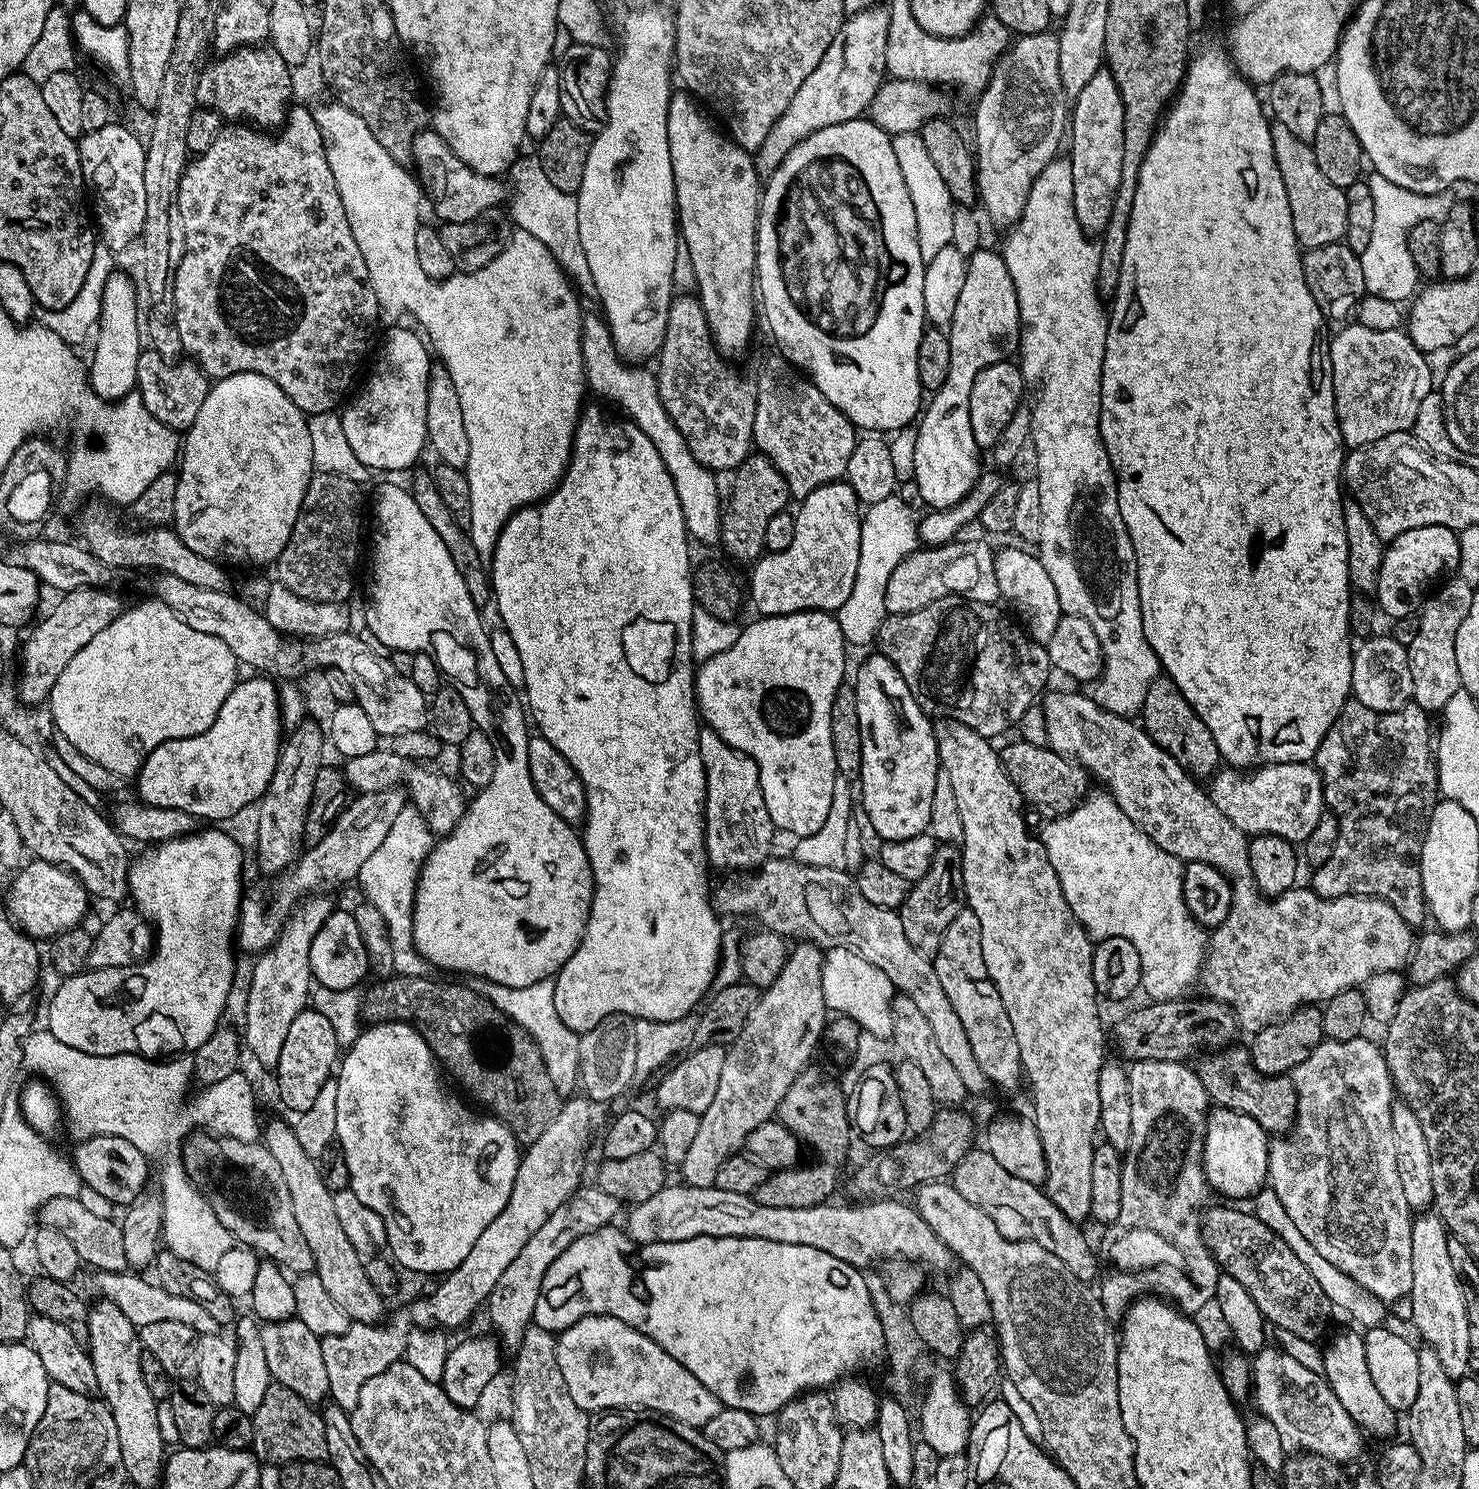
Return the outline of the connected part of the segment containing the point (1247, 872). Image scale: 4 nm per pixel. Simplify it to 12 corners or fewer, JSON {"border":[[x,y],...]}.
{"border":[[1045,691],[1047,747],[1232,884],[1198,988],[1261,1032],[1400,972],[1376,896],[1265,896],[1249,837],[1139,723]]}

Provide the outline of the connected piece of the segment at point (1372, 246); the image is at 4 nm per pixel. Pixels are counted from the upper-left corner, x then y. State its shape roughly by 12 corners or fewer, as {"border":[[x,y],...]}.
{"border":[[1375,174],[1364,291],[1404,302],[1417,291],[1410,230],[1443,221],[1454,200]]}

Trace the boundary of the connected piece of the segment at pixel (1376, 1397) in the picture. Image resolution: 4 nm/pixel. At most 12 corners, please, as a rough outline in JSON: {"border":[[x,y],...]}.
{"border":[[1363,1335],[1323,1345],[1323,1377],[1369,1437],[1398,1414],[1374,1386]]}

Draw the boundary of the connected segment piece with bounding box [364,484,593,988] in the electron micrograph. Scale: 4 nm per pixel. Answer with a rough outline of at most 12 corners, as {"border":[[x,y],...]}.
{"border":[[377,486],[364,620],[433,653],[494,742],[435,841],[412,941],[431,967],[553,979],[592,905],[542,802],[530,720],[411,491]]}

